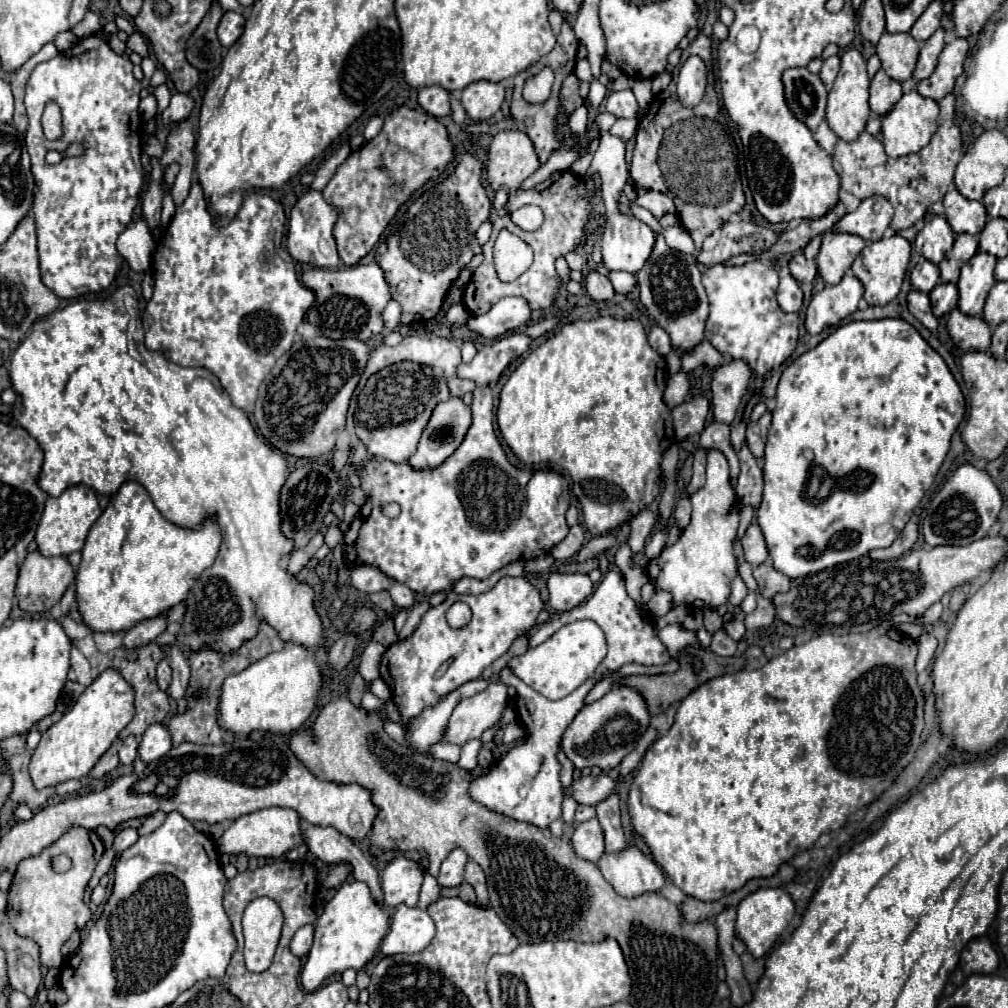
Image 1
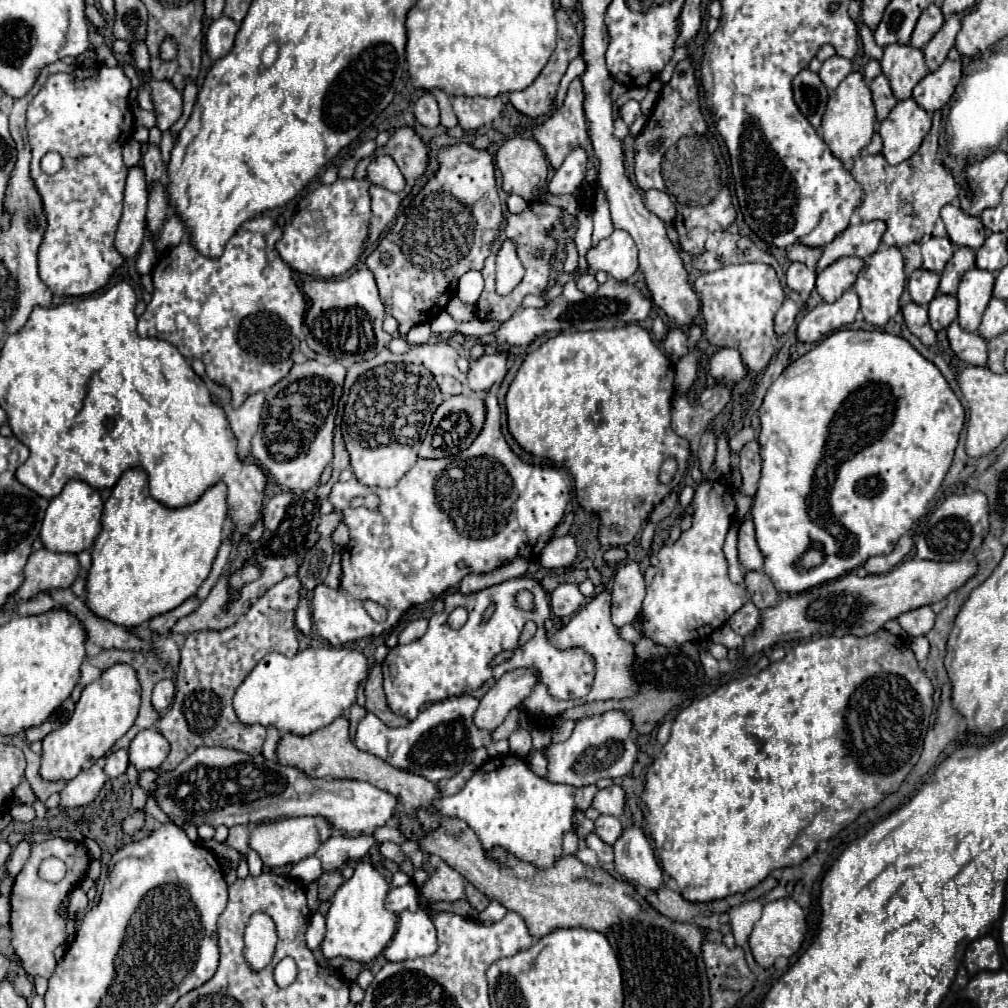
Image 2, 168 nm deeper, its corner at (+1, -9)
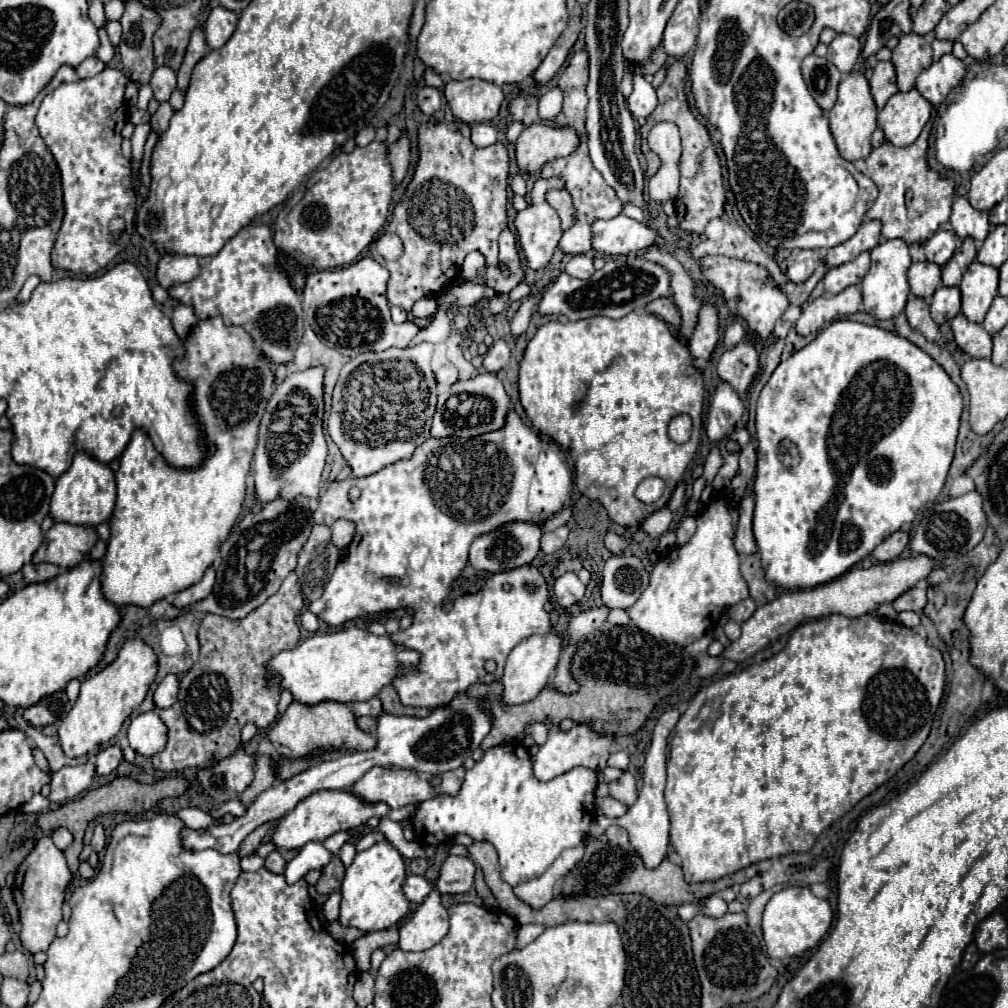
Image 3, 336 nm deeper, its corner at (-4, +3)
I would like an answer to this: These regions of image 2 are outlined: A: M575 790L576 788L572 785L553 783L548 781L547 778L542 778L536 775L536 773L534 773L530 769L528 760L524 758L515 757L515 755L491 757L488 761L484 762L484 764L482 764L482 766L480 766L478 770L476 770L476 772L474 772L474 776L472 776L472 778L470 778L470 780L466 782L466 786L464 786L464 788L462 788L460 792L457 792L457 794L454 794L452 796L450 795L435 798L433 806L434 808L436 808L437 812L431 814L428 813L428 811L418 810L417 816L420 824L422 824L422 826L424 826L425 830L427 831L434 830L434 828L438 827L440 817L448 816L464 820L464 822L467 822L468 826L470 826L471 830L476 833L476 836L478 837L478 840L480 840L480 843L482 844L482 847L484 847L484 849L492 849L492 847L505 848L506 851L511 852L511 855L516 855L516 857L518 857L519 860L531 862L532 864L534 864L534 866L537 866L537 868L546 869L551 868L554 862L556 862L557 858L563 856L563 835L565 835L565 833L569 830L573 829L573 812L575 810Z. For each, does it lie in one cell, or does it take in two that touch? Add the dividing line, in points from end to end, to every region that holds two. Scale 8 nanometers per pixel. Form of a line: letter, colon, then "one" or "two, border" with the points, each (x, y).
A: one

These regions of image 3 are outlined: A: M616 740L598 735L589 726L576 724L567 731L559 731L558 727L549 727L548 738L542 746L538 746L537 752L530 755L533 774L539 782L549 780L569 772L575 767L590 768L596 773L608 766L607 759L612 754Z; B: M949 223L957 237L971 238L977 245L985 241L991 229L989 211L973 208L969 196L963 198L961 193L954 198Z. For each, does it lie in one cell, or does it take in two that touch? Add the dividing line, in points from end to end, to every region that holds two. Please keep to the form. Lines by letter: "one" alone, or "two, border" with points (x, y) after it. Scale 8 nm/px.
A: one
B: one

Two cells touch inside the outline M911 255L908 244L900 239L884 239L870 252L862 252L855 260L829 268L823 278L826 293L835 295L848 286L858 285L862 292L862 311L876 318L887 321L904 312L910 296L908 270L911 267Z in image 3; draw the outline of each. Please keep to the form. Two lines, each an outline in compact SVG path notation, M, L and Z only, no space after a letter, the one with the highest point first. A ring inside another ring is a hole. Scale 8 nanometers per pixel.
M884 239L870 251L870 268L859 285L864 313L876 320L887 321L904 312L910 296L908 270L911 260L908 244L900 239Z
M862 252L855 260L829 268L823 278L826 293L835 295L848 286L860 285L870 268L870 252Z

